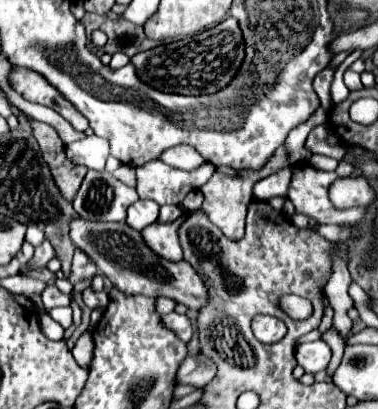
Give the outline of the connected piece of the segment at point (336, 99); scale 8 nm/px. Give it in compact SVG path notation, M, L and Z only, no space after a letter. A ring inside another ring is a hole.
M355 50L343 64L339 64L337 66L337 70L335 70L335 76L333 76L333 84L331 84L331 96L333 96L333 104L339 104L341 100L345 100L345 96L349 96L349 88L345 86L345 82L343 82L343 72L351 66L351 62L355 60L355 58L359 58L361 56L361 50Z

